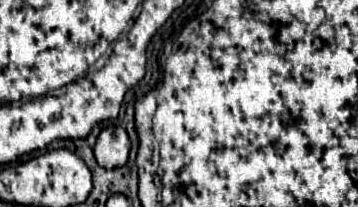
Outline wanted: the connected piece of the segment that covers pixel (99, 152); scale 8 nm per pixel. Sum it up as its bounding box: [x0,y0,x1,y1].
[94,127,130,169]

